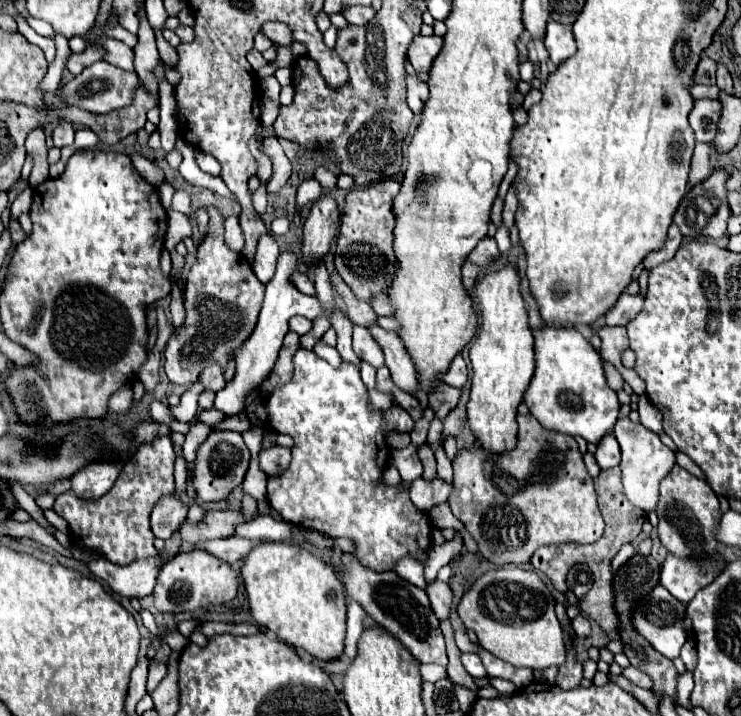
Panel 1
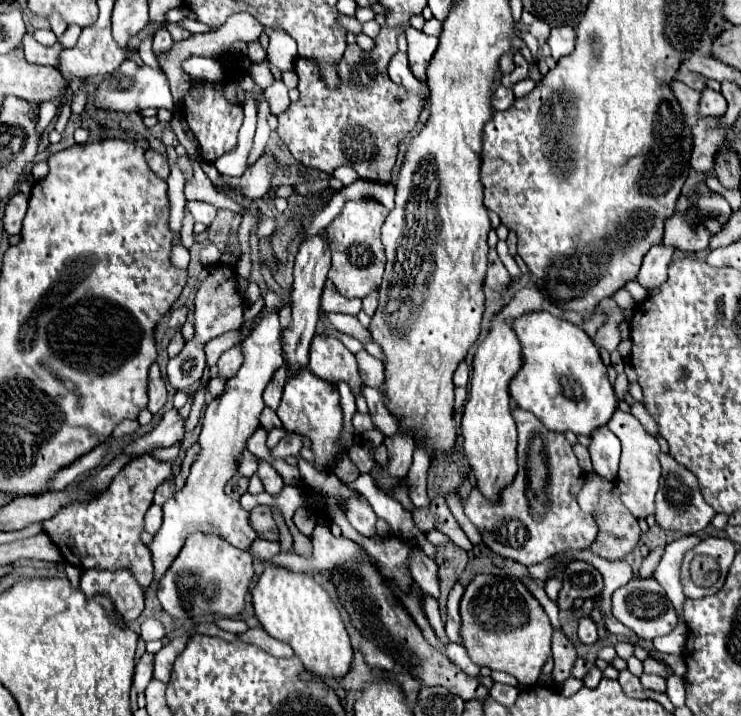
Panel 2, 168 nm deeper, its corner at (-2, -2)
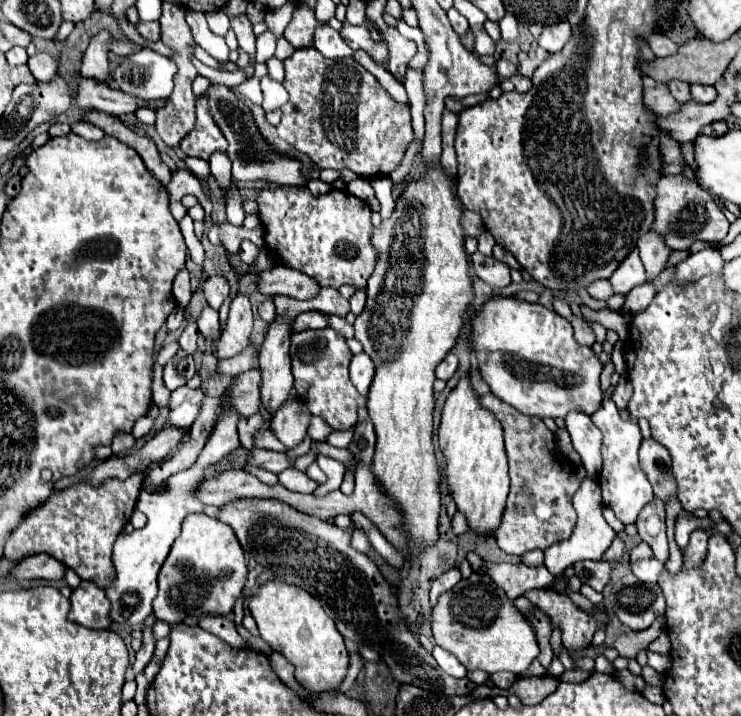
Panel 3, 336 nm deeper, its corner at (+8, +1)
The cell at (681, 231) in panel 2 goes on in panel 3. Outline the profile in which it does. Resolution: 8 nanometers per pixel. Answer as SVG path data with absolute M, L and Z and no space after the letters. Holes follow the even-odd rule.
M654 231L638 239L638 251L640 251L640 259L648 273L648 281L652 281L666 267L668 257L672 255L672 249L664 245L662 237L658 237L658 233Z

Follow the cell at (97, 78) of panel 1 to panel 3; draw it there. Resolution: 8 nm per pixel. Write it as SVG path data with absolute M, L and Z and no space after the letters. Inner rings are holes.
M140 49L124 57L124 61L116 67L112 81L120 91L148 101L170 97L174 75L176 65L168 57L152 49Z

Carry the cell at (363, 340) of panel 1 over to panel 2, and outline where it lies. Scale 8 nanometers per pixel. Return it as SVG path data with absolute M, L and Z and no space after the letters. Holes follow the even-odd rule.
M360 350L356 354L356 360L358 360L358 368L364 380L364 386L382 388L384 386L384 364L378 358L370 356L366 350Z

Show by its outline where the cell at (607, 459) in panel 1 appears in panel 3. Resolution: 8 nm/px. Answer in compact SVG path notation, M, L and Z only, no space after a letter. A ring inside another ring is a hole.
M568 413L566 427L572 437L572 445L582 457L582 465L590 477L598 477L602 471L602 433L586 413Z

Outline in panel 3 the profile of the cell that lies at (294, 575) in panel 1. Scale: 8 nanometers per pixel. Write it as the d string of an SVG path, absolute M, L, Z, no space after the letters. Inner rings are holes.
M270 579L260 585L256 595L250 597L248 607L258 625L260 637L296 667L296 679L300 685L316 693L334 691L340 685L348 669L348 653L342 635L316 597L310 597L304 589L284 581Z

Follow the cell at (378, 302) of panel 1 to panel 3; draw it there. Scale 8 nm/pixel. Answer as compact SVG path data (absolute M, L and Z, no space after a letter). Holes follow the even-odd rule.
M356 291L352 297L350 297L350 305L352 305L352 313L354 315L360 315L364 305L366 305L366 291Z

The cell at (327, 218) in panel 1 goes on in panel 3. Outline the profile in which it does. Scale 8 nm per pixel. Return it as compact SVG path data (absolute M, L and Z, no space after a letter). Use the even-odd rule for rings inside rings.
M272 321L264 343L260 345L260 371L262 371L262 405L268 413L276 413L292 393L290 371L290 337L292 321Z

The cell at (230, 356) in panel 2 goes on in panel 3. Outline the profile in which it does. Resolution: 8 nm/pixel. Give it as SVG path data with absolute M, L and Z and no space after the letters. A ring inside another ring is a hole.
M236 295L230 305L226 329L220 335L220 341L216 345L216 357L230 359L230 357L240 355L248 347L250 331L252 331L250 301L246 295Z

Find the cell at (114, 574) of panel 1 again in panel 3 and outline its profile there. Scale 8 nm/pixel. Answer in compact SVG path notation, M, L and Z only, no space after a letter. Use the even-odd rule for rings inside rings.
M82 581L70 595L72 609L70 621L80 623L90 629L108 629L110 621L110 599L104 589L94 585L94 581Z

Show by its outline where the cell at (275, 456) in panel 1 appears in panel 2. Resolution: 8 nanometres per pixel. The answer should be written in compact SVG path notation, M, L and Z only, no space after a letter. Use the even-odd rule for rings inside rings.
M290 432L290 434L286 434L286 436L278 442L278 446L272 450L272 456L276 456L276 458L296 456L296 454L300 454L300 450L302 450L302 434Z

